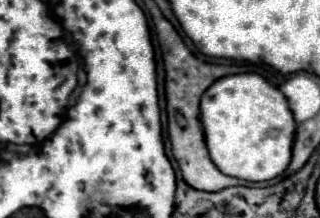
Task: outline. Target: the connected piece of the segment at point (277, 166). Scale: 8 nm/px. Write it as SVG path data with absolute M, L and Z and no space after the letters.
M259 74L223 76L201 98L201 122L211 160L227 176L263 182L279 176L291 160L295 120L285 96Z

